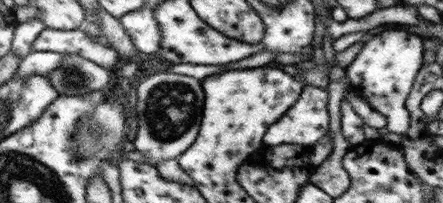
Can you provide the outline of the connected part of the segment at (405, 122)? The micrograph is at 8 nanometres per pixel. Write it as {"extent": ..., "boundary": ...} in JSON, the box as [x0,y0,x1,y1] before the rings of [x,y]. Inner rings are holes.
{"extent":[345,29,423,135],"boundary":[[[386,29],[371,36],[345,69],[352,89],[364,97],[376,112],[387,118],[385,127],[389,132],[403,135],[408,130],[410,115],[405,102],[423,65],[423,51],[421,33],[418,30]]]}

